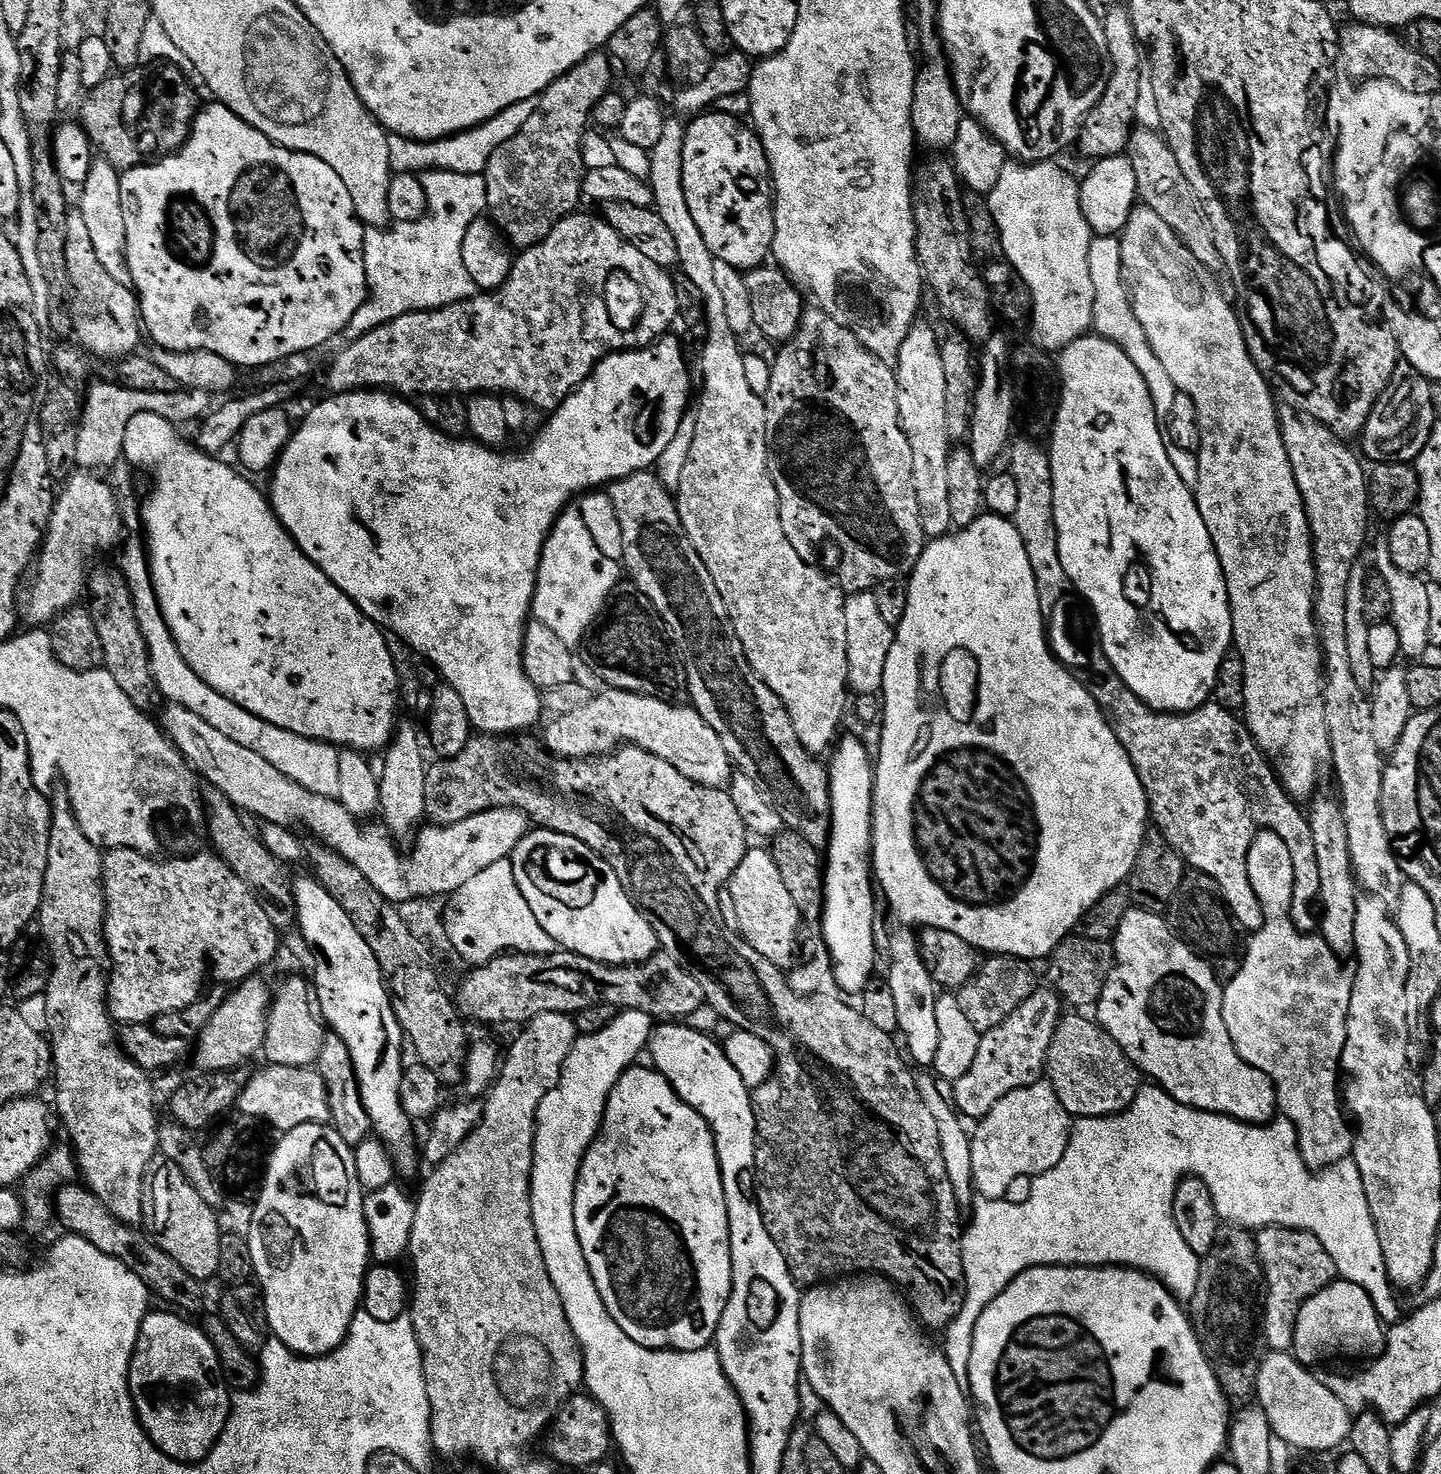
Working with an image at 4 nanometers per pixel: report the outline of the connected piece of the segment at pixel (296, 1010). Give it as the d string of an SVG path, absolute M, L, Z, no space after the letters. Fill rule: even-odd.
M300 976L282 981L280 993L275 993L274 1003L269 1007L267 1022L262 1052L268 1055L269 1065L311 1068L319 1061L326 1028L314 1007L309 981L307 984Z

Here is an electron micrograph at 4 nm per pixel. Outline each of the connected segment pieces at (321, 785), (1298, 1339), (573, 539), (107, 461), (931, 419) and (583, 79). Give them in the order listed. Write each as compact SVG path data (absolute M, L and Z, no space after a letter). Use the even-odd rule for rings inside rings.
M151 584L148 588L128 588L128 596L134 606L134 618L138 618L138 626L142 630L142 638L146 642L152 677L159 695L161 697L164 695L165 701L178 706L186 706L186 710L190 710L190 714L198 714L198 718L210 722L210 726L214 726L214 730L218 730L221 734L226 734L226 738L234 738L234 742L238 742L238 746L246 746L246 750L254 750L254 754L262 754L262 758L266 758L266 762L270 762L270 766L274 766L282 774L286 774L286 778L290 778L295 784L302 785L306 790L310 790L314 794L322 794L329 798L339 797L338 758L340 757L340 752L333 745L323 744L321 740L311 740L305 736L299 736L290 730L282 730L278 726L274 726L270 722L250 714L230 698L218 694L218 690L214 690L209 684L202 682L202 678L198 678L198 674L194 674L194 670L190 670L186 658L182 658L182 654L176 645L174 634L170 630L170 626L166 626L166 618L160 609L154 586Z
M1337 1278L1332 1281L1330 1286L1326 1286L1318 1294L1314 1294L1302 1306L1302 1310L1296 1319L1296 1330L1294 1332L1294 1342L1292 1343L1292 1352L1296 1359L1305 1366L1314 1366L1312 1364L1324 1364L1327 1360L1332 1360L1335 1356L1368 1356L1367 1358L1375 1358L1384 1353L1384 1342L1386 1339L1386 1324L1381 1320L1378 1310L1374 1306L1374 1302L1370 1302L1370 1294L1366 1294L1366 1290L1362 1290L1362 1286L1354 1286L1354 1282L1343 1278Z
M565 509L556 520L552 531L549 532L548 541L544 543L540 569L536 575L536 593L532 599L532 616L535 623L550 626L550 630L554 630L554 634L558 634L558 638L562 638L562 642L566 642L568 648L575 649L576 644L583 645L585 643L590 629L599 620L600 613L604 611L604 605L608 603L613 590L621 582L621 561L606 558L606 554L602 554L602 550L598 550L579 509Z
M119 382L96 384L89 390L88 397L86 394L82 400L82 415L78 420L78 431L75 433L75 463L84 470L112 468L116 463L121 463L124 455L126 426L130 426L130 418L143 412L156 412L165 416L167 420L184 425L191 420L199 421L208 416L214 404L212 400L213 397L209 393L197 388L181 391L177 395L176 392L143 392L125 388Z
M917 322L906 334L900 347L900 353L894 358L896 385L898 386L898 410L900 425L904 428L906 438L910 442L912 461L914 462L914 490L920 503L920 517L925 537L939 538L953 531L950 518L950 485L946 483L946 466L950 455L950 437L946 426L946 374L942 371L941 341L936 340L936 332L928 324Z
M607 55L587 56L581 64L574 66L565 76L558 78L540 93L534 114L530 114L526 126L522 126L522 130L518 130L518 134L514 134L510 142L502 142L502 146L494 150L482 173L486 182L487 211L492 223L499 227L504 239L513 249L523 250L541 244L558 222L573 215L579 209L576 207L582 204L581 177L572 176L572 140L576 142L584 136L592 119L592 109L601 98L613 91L612 72L614 73L614 64Z

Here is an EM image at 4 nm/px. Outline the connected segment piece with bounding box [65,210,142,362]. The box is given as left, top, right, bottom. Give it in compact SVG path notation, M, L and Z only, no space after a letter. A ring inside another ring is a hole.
M78 210L67 218L66 266L71 294L75 339L79 347L93 357L119 362L135 353L142 336L142 320L138 315L138 297L127 283L119 284L100 258Z

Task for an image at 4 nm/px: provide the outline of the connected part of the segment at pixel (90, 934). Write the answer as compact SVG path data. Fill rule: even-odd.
M60 798L60 801L55 801L54 807L52 809L52 833L50 834L50 846L48 847L48 861L46 862L46 878L44 879L44 889L42 890L42 902L40 903L40 910L38 913L38 925L40 924L40 932L44 935L44 941L42 941L43 947L46 949L49 957L50 963L52 965L52 977L50 978L50 982L48 983L48 990L44 993L44 997L46 998L46 1010L48 1011L48 1032L50 1033L50 1043L52 1046L52 1067L54 1069L54 1080L56 1076L56 1104L54 1103L55 1111L58 1113L58 1120L65 1124L68 1127L68 1132L72 1135L72 1141L70 1141L71 1147L74 1149L74 1155L76 1158L76 1167L78 1169L79 1175L84 1176L83 1183L86 1185L89 1192L92 1192L103 1202L104 1205L107 1206L109 1210L112 1211L113 1216L116 1219L120 1220L123 1224L131 1224L133 1226L139 1225L138 1222L140 1219L145 1219L146 1216L146 1177L149 1175L150 1169L153 1167L154 1161L158 1156L158 1149L160 1146L160 1126L161 1121L159 1119L156 1120L156 1104L152 1101L152 1084L150 1081L149 1073L145 1072L139 1066L135 1064L135 1062L123 1051L120 1047L120 1042L118 1039L118 1028L114 1023L111 1016L108 1015L108 981L109 977L106 975L106 964L105 964L105 956L106 949L104 947L104 857L102 855L101 849L96 847L94 842L90 842L90 838L86 834L82 834L82 830L78 826L78 822L76 821L76 817L72 814L72 806L68 803L67 799Z

